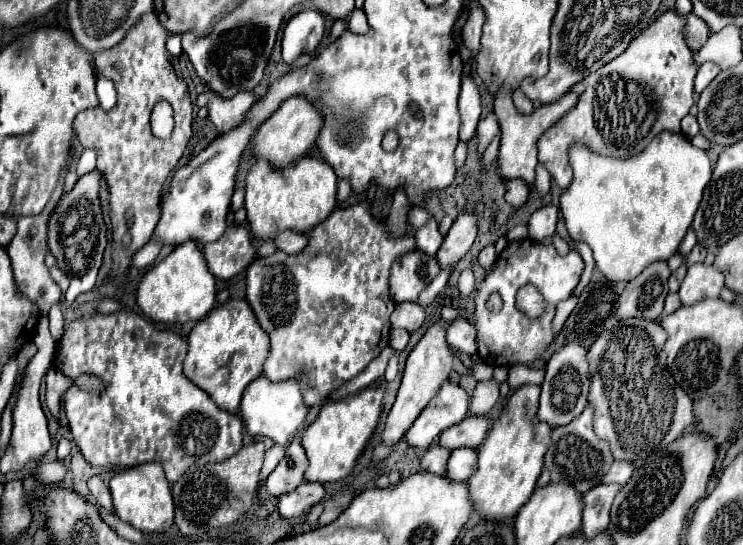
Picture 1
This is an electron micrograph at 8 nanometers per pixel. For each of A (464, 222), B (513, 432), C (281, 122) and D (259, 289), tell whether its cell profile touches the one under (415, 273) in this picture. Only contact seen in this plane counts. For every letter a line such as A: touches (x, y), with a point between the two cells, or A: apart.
A: touches (437, 262)
B: apart
C: apart
D: touches (389, 272)

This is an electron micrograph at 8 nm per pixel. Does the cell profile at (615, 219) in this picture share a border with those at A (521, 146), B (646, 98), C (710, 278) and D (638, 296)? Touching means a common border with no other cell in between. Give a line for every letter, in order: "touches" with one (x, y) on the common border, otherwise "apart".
A: apart
B: touches (609, 155)
C: apart
D: touches (645, 268)

